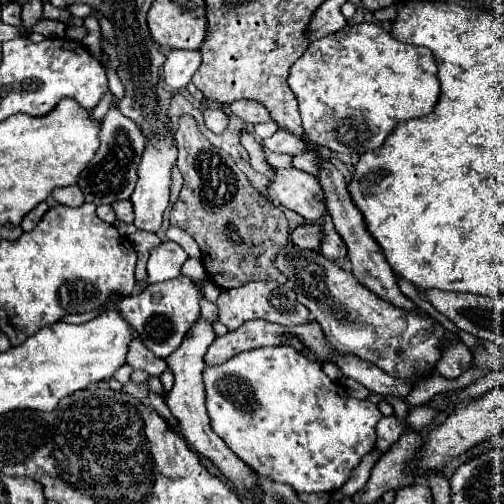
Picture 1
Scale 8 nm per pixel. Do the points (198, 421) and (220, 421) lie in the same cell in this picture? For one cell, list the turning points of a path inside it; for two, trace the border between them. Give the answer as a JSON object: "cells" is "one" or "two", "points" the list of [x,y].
{"cells":"two","points":[[206,367],[203,371],[203,383],[205,388],[205,405],[210,417],[210,426],[230,447],[230,450],[244,464],[252,468],[255,473]]}

